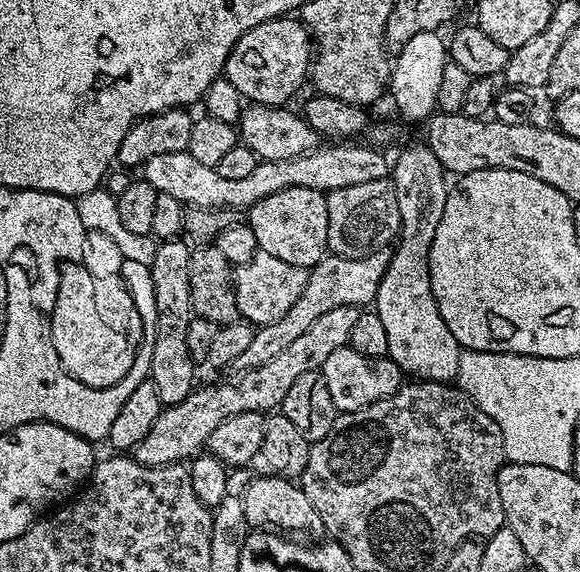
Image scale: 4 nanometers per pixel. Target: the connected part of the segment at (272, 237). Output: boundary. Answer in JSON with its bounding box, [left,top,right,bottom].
[247,187,329,269]

